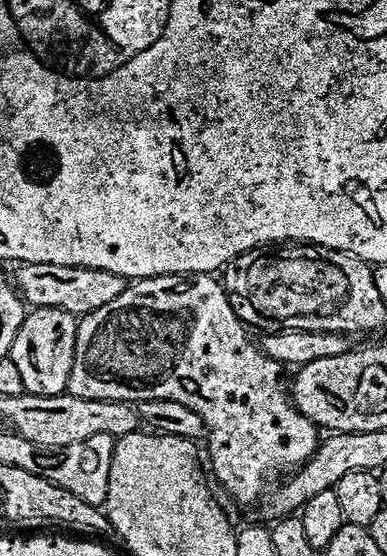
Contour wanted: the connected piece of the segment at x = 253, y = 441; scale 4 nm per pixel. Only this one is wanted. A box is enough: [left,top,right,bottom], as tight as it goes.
[66,275,320,505]

